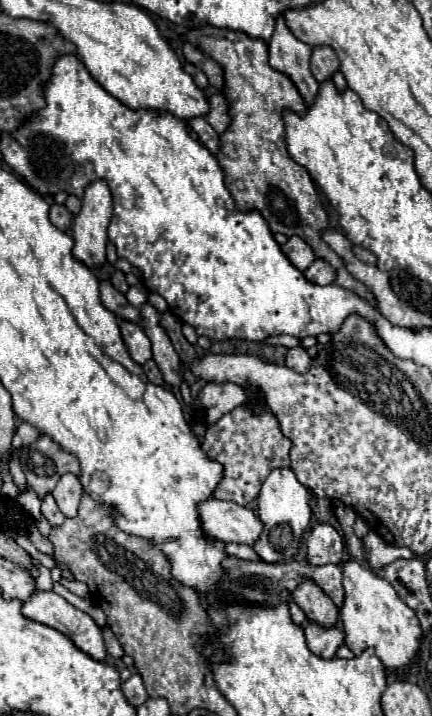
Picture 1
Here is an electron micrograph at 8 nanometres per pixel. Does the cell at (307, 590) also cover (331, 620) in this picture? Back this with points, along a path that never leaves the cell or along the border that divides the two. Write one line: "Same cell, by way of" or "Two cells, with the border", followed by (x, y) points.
Same cell, by way of (313, 598)

